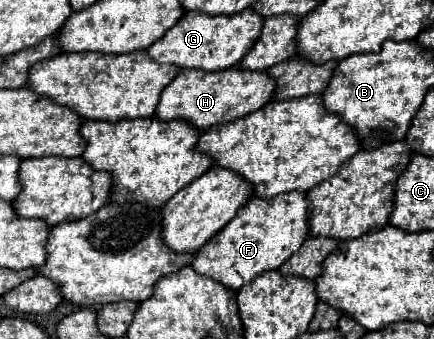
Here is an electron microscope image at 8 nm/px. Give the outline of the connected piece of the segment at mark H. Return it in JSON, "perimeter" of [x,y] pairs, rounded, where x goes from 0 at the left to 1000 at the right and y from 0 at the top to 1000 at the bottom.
{"perimeter":[[[548,195],[475,212],[475,206],[415,206],[392,254],[378,260],[373,289],[359,319],[359,342],[373,354],[406,354],[424,348],[447,366],[456,383],[475,383],[493,366],[516,366],[548,354],[608,307],[622,301],[622,271],[631,271],[631,236],[613,224],[613,212],[576,212]]]}

